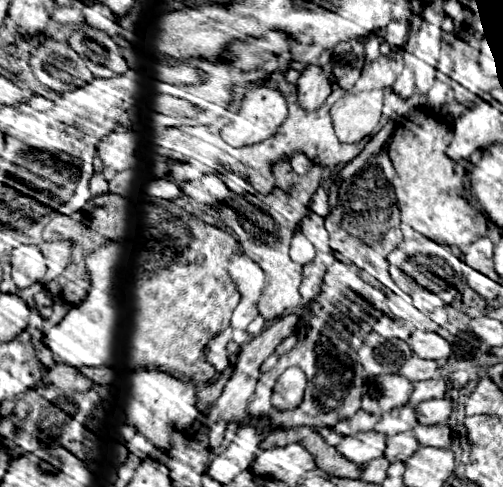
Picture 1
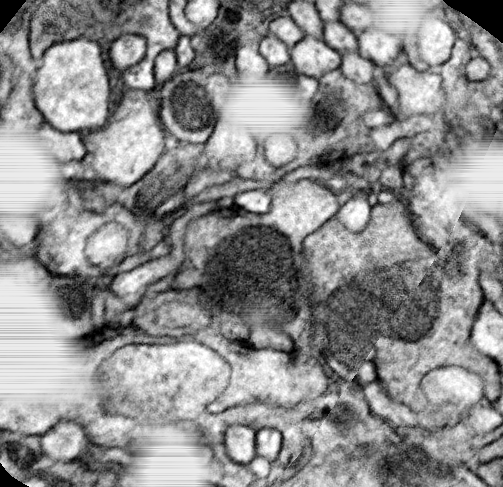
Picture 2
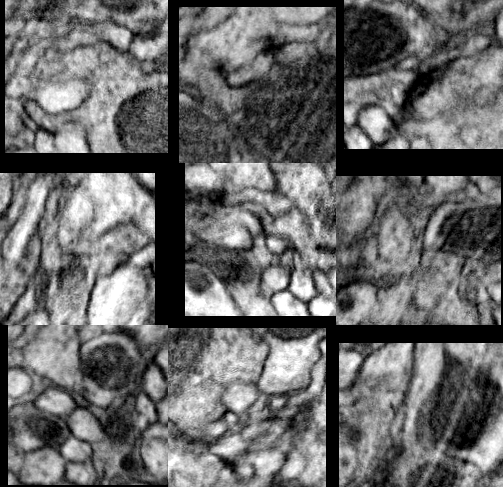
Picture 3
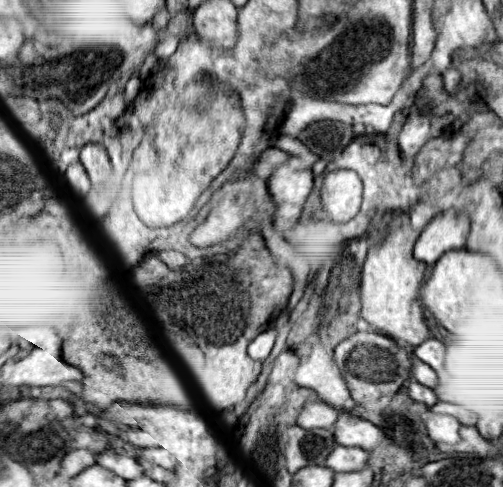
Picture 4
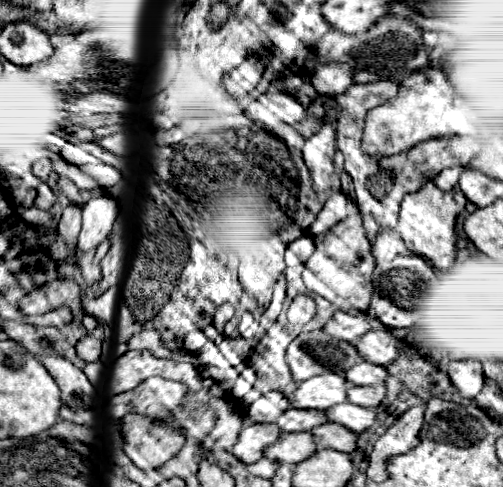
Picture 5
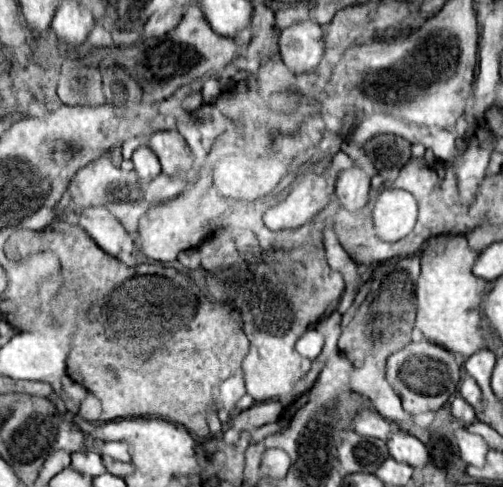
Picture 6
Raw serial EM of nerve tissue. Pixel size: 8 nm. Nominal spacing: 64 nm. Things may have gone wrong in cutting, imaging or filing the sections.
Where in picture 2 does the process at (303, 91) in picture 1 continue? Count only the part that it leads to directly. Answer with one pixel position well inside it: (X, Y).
(130, 287)

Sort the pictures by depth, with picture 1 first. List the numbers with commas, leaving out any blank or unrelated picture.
1, 6, 4, 2, 3, 5

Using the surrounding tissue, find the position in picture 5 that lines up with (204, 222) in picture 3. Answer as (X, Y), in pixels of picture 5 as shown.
(31, 295)

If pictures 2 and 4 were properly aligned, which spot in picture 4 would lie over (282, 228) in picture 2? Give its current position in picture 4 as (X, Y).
(227, 349)

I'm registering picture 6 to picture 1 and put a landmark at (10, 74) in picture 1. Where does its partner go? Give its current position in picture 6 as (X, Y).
(34, 85)

